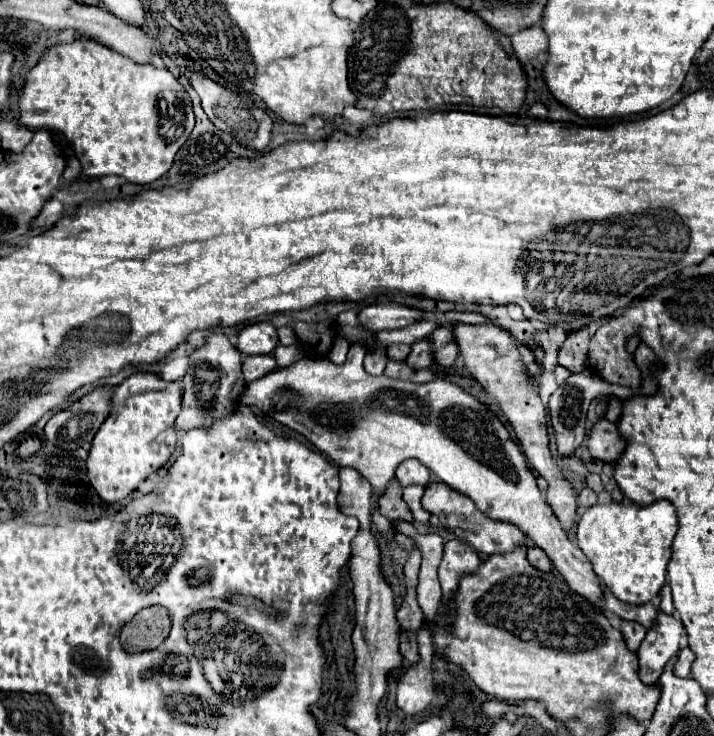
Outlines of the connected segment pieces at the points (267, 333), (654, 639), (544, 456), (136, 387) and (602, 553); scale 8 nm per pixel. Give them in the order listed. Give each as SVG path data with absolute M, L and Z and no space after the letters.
M256 322L248 324L238 334L238 350L244 356L256 356L256 354L270 354L278 344L276 328L270 322Z
M658 610L658 616L652 622L652 628L648 628L646 638L642 640L642 644L638 648L642 682L648 682L648 684L658 682L658 676L662 674L664 664L672 656L676 656L676 652L680 648L682 632L684 632L682 622L678 622L674 616L668 616L662 610Z
M452 324L454 340L458 344L460 356L464 358L464 364L472 378L476 378L490 396L496 398L500 404L506 420L512 424L518 442L534 470L548 482L546 490L546 502L552 506L554 514L558 516L562 528L570 532L576 526L576 492L572 488L572 482L564 476L564 472L558 468L552 452L550 452L550 440L548 440L548 426L546 426L546 412L544 404L538 394L538 386L528 378L526 366L522 362L522 356L512 342L510 334L496 326L496 324Z
M138 372L114 388L110 414L96 432L86 460L88 480L104 502L128 498L142 480L168 462L176 446L176 432L172 428L180 402L180 382L166 382L152 372Z
M656 500L648 506L638 506L636 502L610 502L584 510L576 540L592 562L596 576L616 598L628 604L646 604L666 584L666 564L672 554L676 528L676 510L668 500Z

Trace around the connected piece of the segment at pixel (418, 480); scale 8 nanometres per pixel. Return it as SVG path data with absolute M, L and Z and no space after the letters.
M406 460L396 468L396 480L402 486L410 486L410 484L422 484L426 486L430 482L430 470L420 464L418 460Z

